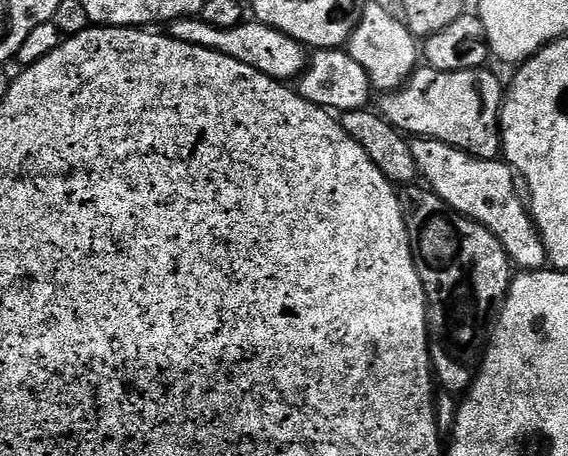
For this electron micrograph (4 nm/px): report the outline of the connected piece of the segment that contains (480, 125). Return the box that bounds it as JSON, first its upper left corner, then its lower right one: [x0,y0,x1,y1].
[379,67,503,161]

